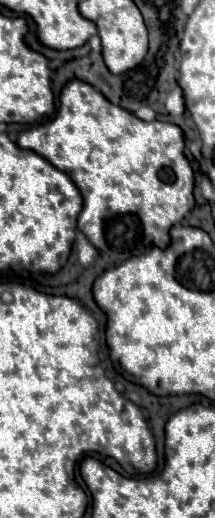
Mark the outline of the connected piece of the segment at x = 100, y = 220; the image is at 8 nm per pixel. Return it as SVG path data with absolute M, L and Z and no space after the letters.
M69 82L61 92L54 117L32 126L17 140L21 148L33 150L47 158L55 168L65 172L81 190L83 212L79 214L79 230L91 244L115 262L125 262L131 256L141 256L149 248L167 248L169 230L193 210L195 176L185 156L185 134L171 122L145 122L121 106L111 104L101 92L85 82Z

